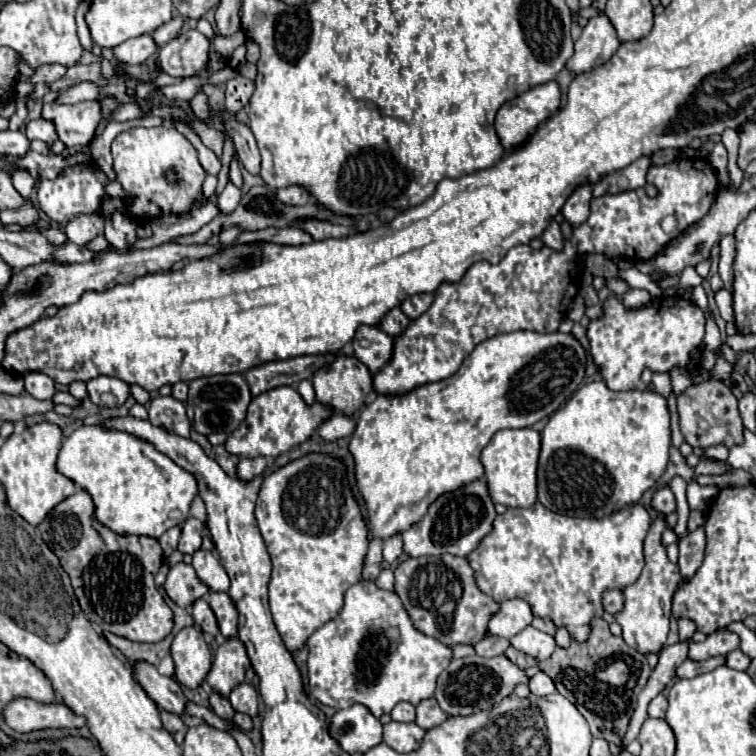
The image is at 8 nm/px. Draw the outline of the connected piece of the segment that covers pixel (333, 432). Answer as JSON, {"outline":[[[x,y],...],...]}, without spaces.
{"outline":[[[334,413],[330,415],[320,427],[318,427],[318,435],[324,441],[338,441],[344,437],[350,437],[354,431],[354,419],[342,413]]]}

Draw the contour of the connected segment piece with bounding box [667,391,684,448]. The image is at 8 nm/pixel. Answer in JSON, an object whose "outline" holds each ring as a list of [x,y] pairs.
{"outline":[[[673,391],[670,394],[670,397],[668,397],[667,401],[671,416],[671,443],[673,446],[679,448],[681,444],[684,442],[684,439],[679,427],[679,415],[677,412],[676,396],[674,395]]]}

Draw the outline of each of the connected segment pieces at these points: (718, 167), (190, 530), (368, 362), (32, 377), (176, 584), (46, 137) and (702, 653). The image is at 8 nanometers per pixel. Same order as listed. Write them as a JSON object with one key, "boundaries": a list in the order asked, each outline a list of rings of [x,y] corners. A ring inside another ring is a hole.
{"boundaries":[[[[716,143],[714,149],[712,149],[712,155],[710,155],[710,163],[720,179],[720,189],[726,189],[726,163],[728,163],[728,153],[726,153],[726,147],[722,143]]],[[[188,517],[184,527],[182,527],[182,537],[180,537],[180,543],[178,543],[178,551],[182,555],[194,555],[198,549],[200,549],[200,543],[202,543],[202,527],[204,523],[194,519],[194,517]]],[[[364,325],[362,329],[358,329],[356,339],[352,341],[352,347],[354,347],[356,359],[360,359],[372,373],[378,373],[384,365],[388,365],[392,361],[394,339],[386,333],[382,333],[380,329],[370,329]],[[360,339],[368,339],[372,345],[362,347],[362,345],[358,345]]],[[[26,373],[24,375],[24,389],[28,395],[32,395],[34,399],[52,399],[52,395],[56,393],[54,389],[54,381],[50,377],[46,377],[44,373]]],[[[178,563],[170,567],[168,579],[164,583],[164,591],[176,605],[182,605],[182,607],[192,605],[196,599],[208,593],[206,585],[198,581],[192,565],[186,565],[186,563]]],[[[38,117],[38,119],[28,121],[26,127],[24,127],[24,133],[26,133],[26,137],[28,137],[30,141],[32,141],[32,139],[40,139],[40,141],[44,141],[44,143],[54,143],[54,141],[58,139],[54,121],[44,119],[44,117]]],[[[720,629],[720,631],[710,633],[708,639],[702,643],[690,643],[688,657],[694,661],[702,661],[702,659],[718,657],[718,655],[728,655],[730,651],[734,651],[738,647],[740,647],[738,635],[730,633],[726,629]]]]}

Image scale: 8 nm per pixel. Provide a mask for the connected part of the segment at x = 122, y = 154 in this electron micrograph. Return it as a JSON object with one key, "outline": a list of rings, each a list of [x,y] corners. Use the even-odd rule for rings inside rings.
{"outline":[[[176,127],[126,129],[112,141],[112,157],[116,181],[126,191],[124,215],[138,225],[164,215],[182,215],[208,203],[202,193],[206,171],[198,161],[198,151]],[[170,171],[174,171],[174,181],[168,179]]]}

